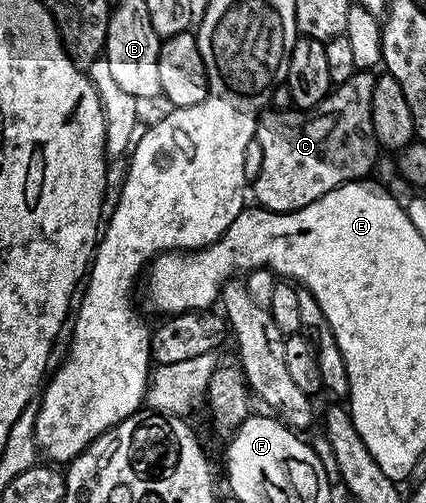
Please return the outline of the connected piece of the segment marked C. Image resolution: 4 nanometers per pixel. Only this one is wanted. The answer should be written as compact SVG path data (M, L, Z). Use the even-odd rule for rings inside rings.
M358 71L350 77L350 81L339 84L317 107L308 109L268 109L256 121L256 137L255 146L262 149L262 169L258 173L258 177L254 180L256 187L255 202L259 206L264 207L267 211L297 211L306 205L310 205L310 201L318 201L318 197L322 197L326 193L330 193L330 189L341 187L343 183L354 183L365 178L364 175L376 163L376 151L378 152L378 144L376 134L374 133L374 125L372 124L372 94L374 93L374 85L376 84L376 75L372 71Z

